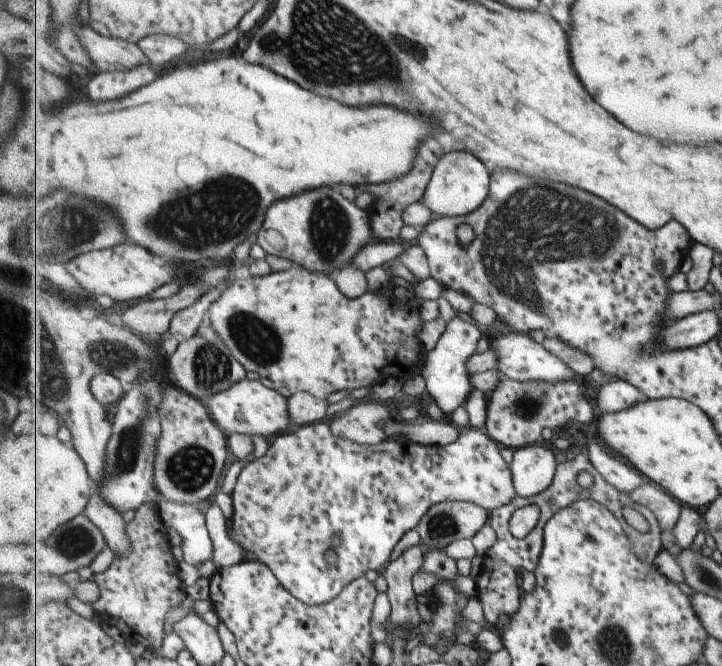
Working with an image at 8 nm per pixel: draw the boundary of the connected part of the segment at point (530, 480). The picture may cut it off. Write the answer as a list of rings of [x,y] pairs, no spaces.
[[[545,445],[516,449],[510,462],[517,495],[537,496],[547,490],[556,476],[557,460]]]

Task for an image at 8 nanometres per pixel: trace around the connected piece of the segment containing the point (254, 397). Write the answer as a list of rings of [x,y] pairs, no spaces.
[[[245,378],[245,380],[241,380],[241,382],[238,382],[235,386],[231,386],[229,390],[225,390],[225,392],[221,392],[221,394],[215,394],[215,396],[209,396],[203,403],[208,408],[213,420],[229,434],[239,433],[251,436],[260,434],[261,437],[265,437],[273,436],[273,434],[283,435],[294,429],[291,414],[289,414],[289,400],[279,394],[279,392],[276,392],[276,390],[263,386],[259,380],[252,381]]]

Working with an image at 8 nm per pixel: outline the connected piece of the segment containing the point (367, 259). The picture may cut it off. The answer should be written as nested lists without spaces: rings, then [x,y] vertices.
[[[378,239],[367,244],[353,260],[353,265],[360,268],[365,274],[373,268],[383,266],[387,262],[393,262],[405,252],[405,246],[401,242],[382,242]]]

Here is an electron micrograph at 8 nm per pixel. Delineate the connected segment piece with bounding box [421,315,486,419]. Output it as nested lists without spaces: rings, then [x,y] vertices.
[[[457,315],[455,320],[447,323],[447,330],[439,339],[435,350],[430,350],[428,353],[428,360],[421,374],[427,384],[425,396],[432,398],[448,419],[457,408],[466,404],[471,390],[474,389],[471,375],[467,372],[467,360],[477,352],[477,344],[483,336],[486,334],[482,334],[477,325],[467,323]]]

